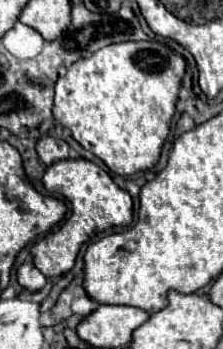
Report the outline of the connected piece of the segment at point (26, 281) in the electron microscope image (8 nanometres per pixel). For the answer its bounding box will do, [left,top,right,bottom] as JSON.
[17,263,47,291]

